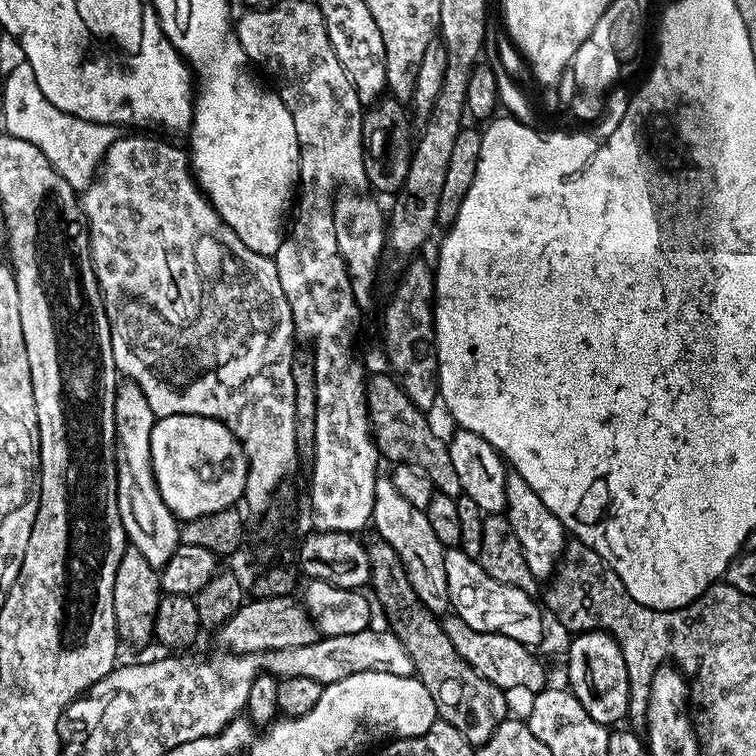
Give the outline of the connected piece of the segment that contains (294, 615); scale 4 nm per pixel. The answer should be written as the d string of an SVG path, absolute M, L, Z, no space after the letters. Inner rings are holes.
M295 595L249 599L218 629L221 649L245 656L247 652L277 652L317 643L316 623Z

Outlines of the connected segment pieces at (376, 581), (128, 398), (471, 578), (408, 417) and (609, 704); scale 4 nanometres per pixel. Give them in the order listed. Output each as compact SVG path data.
M379 538L373 541L373 544L367 545L367 550L372 575L370 588L376 591L375 603L379 611L381 608L388 615L392 623L389 624L390 630L398 642L406 646L406 654L410 654L410 660L416 667L415 675L426 686L426 690L430 690L437 717L454 726L454 730L458 730L458 734L462 734L474 746L485 744L501 722L509 719L505 689L482 678L482 674L478 674L478 670L474 670L474 666L470 666L462 654L458 654L458 650L454 650L454 642L450 642L437 613L431 612L418 598L418 594L414 594L410 578L406 578L406 570L392 547Z
M124 382L117 387L114 402L116 423L116 473L118 474L118 514L122 514L122 526L128 535L128 543L138 550L150 566L164 568L171 555L182 543L181 521L162 500L156 485L150 462L150 434L158 417L150 410L146 394L137 384Z
M460 547L445 551L444 565L451 611L462 618L470 630L506 634L506 638L514 638L529 646L536 646L543 638L545 613L533 593L523 592L518 590L518 586L506 586L506 582L490 578L486 570L482 570L479 559L467 556Z
M381 370L377 376L369 375L368 381L368 417L372 427L372 437L376 449L385 461L392 460L393 465L409 464L428 477L433 489L439 495L457 497L461 495L458 474L450 459L448 441L432 429L425 413L401 390L396 377Z
M577 632L571 639L568 644L567 687L576 695L578 702L582 702L582 710L586 710L594 722L605 726L619 725L627 717L630 706L630 674L626 674L626 658L622 658L618 642L608 632Z

